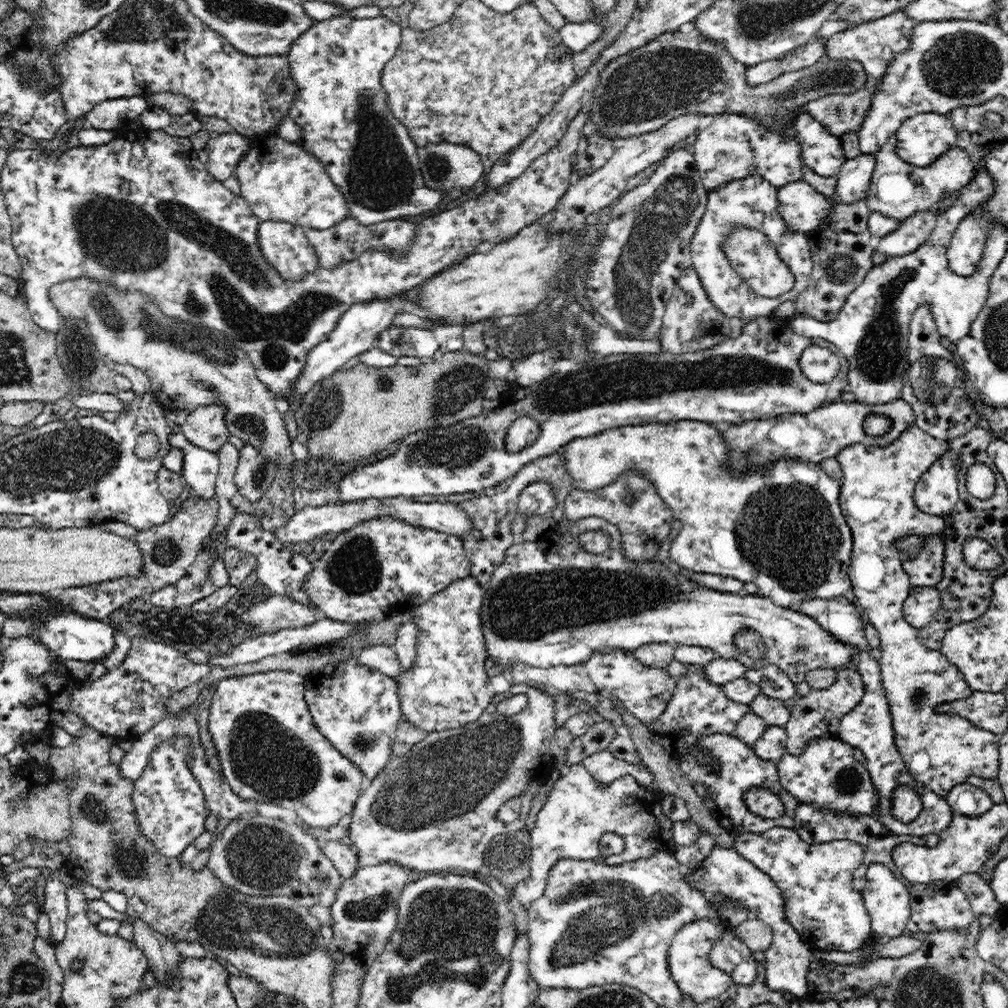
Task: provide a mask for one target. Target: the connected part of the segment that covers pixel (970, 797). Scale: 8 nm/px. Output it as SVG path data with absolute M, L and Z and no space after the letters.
M967 783L954 786L946 800L953 813L966 817L984 815L995 804L984 790Z

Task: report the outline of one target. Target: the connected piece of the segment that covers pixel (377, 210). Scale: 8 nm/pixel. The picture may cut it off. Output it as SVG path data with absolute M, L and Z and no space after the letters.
M382 14L362 20L334 16L330 20L316 21L294 42L287 54L290 74L298 85L297 97L291 102L288 111L289 117L301 129L301 137L296 143L320 161L332 182L344 195L350 217L362 226L434 210L448 194L448 191L434 190L424 185L417 155L419 148L412 141L408 129L389 112L385 104L381 74L400 44L402 26Z

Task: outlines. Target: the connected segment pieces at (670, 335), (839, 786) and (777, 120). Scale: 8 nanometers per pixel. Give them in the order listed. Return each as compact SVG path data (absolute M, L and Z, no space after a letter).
M694 267L682 271L677 280L677 288L668 300L663 317L663 326L658 341L663 353L687 354L712 349L722 340L738 337L743 329L751 322L745 318L729 318L712 303L703 281Z
M839 739L812 740L802 754L786 753L775 762L780 785L798 804L811 805L837 816L876 818L880 804L878 790L872 784L866 763L856 760L852 749L853 746Z
M696 29L688 33L676 30L660 34L655 41L648 42L642 48L632 50L629 54L622 54L616 60L608 62L608 66L600 74L599 86L589 103L588 116L594 122L599 136L618 141L652 132L686 114L712 116L722 113L740 114L742 117L752 118L761 125L761 128L771 129L773 132L780 132L781 136L787 136L788 126L792 125L796 110L802 108L807 102L831 95L856 94L861 89L867 88L867 82L867 70L864 70L863 62L859 59L822 57L812 66L785 72L766 83L751 84L747 78L747 66L732 58L723 44L709 41Z

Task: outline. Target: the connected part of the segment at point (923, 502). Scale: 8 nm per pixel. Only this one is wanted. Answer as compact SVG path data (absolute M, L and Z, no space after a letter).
M948 448L948 452L920 477L915 486L915 503L921 511L942 517L958 504L960 464L959 454Z

